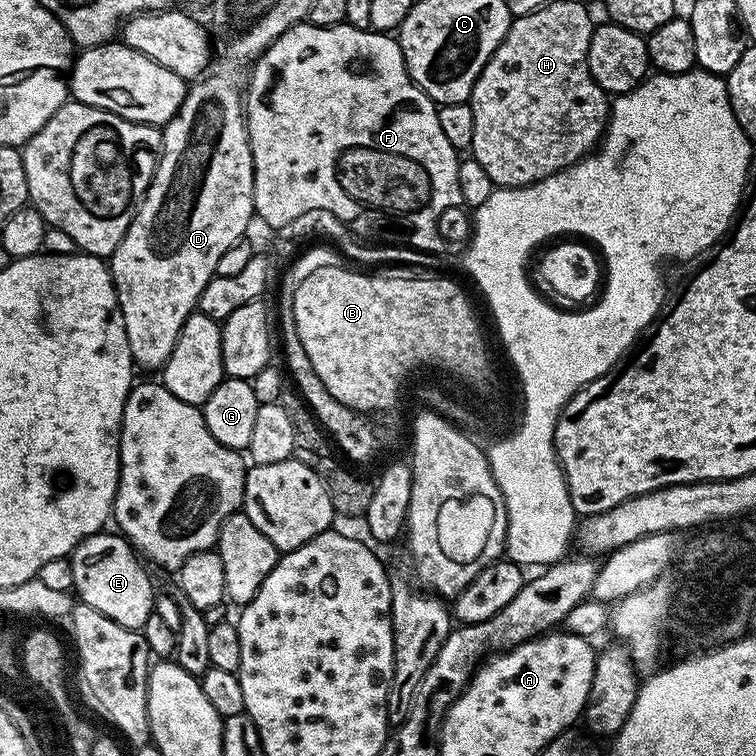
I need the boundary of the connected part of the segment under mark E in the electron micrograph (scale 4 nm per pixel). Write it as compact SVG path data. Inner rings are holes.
M101 530L94 536L86 537L70 553L75 595L79 603L94 606L94 610L106 614L106 618L127 628L143 629L146 618L154 614L152 580L148 577L148 572L144 569L145 561L138 555L136 548L123 535L108 531Z

